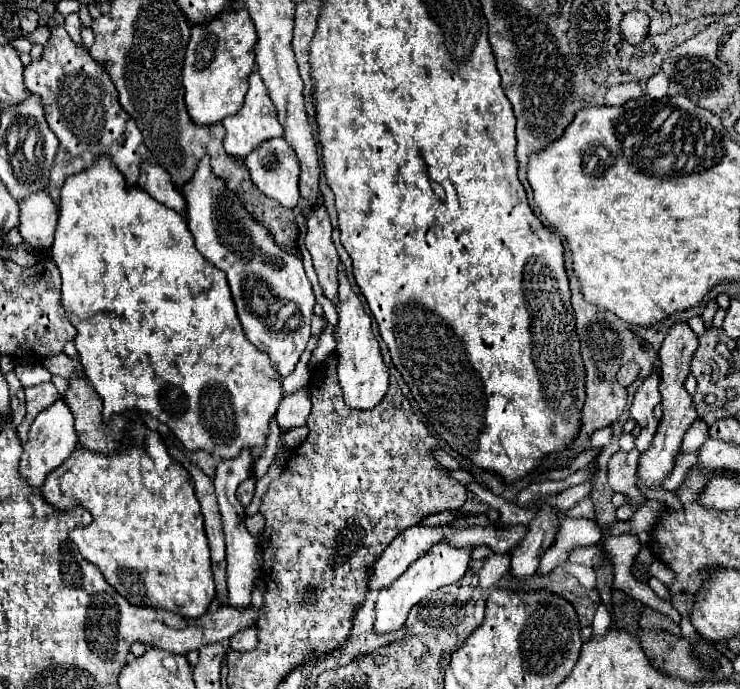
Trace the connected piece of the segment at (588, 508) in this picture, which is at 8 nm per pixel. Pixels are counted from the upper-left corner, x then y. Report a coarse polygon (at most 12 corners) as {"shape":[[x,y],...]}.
{"shape":[[584,496],[566,516],[594,518],[592,498]]}

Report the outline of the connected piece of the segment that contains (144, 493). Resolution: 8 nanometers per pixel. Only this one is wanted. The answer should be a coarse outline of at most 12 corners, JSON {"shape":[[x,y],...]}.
{"shape":[[130,422],[42,496],[80,504],[80,554],[136,606],[204,614],[214,582],[192,476]]}

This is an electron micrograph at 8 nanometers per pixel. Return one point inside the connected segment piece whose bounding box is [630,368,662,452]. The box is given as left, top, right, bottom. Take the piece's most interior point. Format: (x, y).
(647, 396)

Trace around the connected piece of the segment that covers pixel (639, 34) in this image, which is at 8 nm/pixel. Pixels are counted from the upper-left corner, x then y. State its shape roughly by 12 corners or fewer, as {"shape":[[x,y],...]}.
{"shape":[[642,10],[622,16],[620,34],[630,44],[640,44],[648,30]]}

